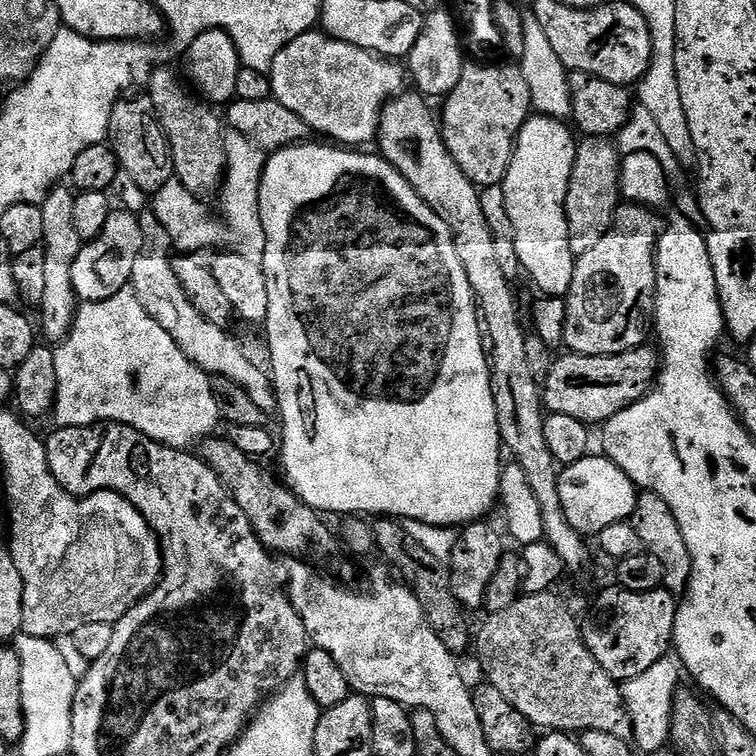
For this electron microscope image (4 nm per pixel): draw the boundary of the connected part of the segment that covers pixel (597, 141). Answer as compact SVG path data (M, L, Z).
M584 136L577 143L574 170L570 174L566 194L566 218L570 230L570 250L577 257L586 254L612 229L616 210L621 207L620 161L622 152L603 136Z

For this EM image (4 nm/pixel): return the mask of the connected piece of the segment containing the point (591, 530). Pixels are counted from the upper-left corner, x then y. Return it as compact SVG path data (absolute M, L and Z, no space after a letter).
M583 456L578 462L563 465L559 474L558 495L562 498L562 510L566 510L566 522L570 522L570 526L574 526L581 536L592 538L606 530L606 526L631 521L638 489L630 477L607 456Z

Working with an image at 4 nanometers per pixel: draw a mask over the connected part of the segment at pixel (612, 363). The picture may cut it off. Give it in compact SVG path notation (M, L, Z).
M651 346L635 348L613 356L578 356L564 354L564 357L553 359L550 374L542 382L542 403L549 413L567 414L570 418L578 418L578 422L589 426L603 426L614 414L626 410L634 402L651 392L660 370L661 353Z

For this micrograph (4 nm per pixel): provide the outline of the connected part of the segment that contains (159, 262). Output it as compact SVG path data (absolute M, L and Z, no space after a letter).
M148 210L140 216L140 227L144 229L144 245L134 258L134 270L130 287L134 294L138 294L138 302L142 302L142 310L178 342L178 350L190 358L202 371L208 373L209 377L221 376L230 378L234 386L242 386L246 394L250 394L250 399L257 406L262 406L262 410L272 414L277 411L276 389L272 383L272 377L267 371L264 372L244 353L244 348L231 335L229 329L222 326L214 326L214 322L206 322L198 310L194 310L194 305L190 298L186 298L186 290L182 290L182 284L174 275L172 269L172 256L174 245L166 230L158 222L156 213Z

